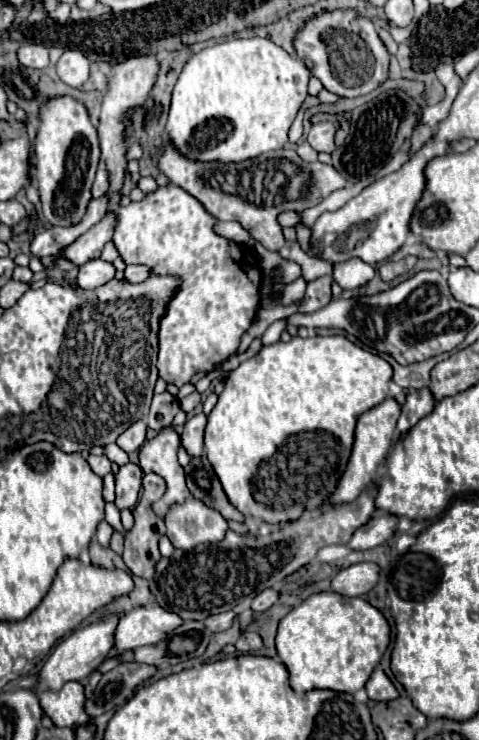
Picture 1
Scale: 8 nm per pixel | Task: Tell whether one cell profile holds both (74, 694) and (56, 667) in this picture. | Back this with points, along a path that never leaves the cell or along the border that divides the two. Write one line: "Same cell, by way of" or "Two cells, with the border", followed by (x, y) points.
Two cells, with the border (39, 692), (44, 689), (59, 691), (66, 683), (68, 683), (68, 681), (79, 681), (81, 683), (84, 683)

